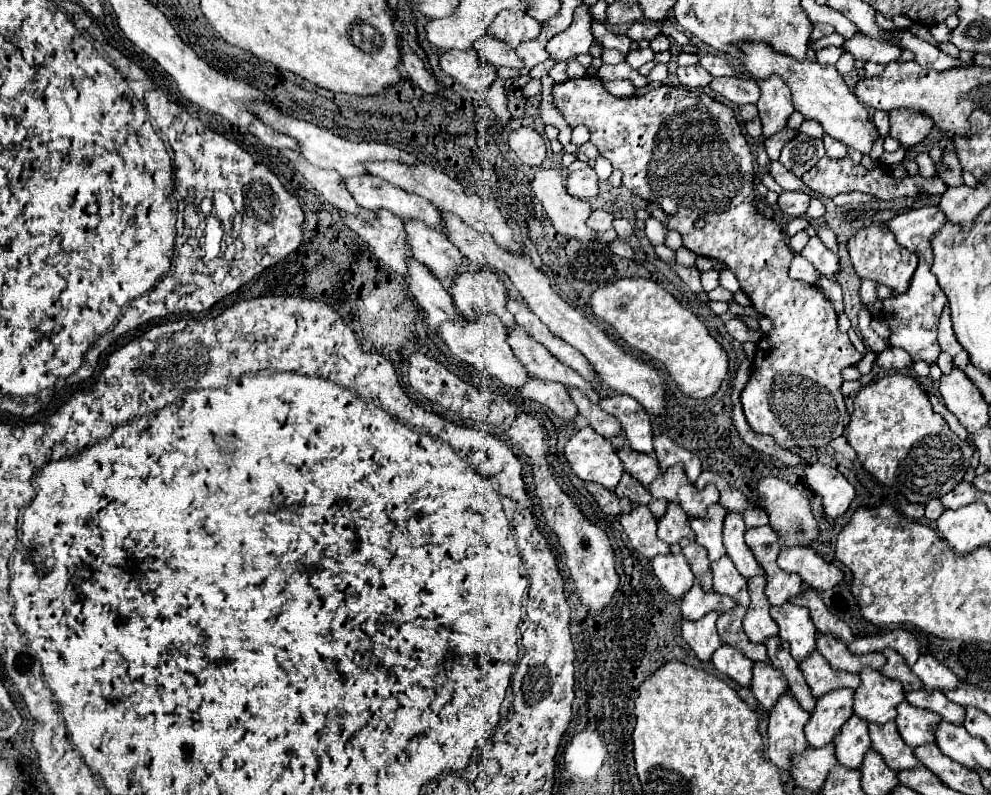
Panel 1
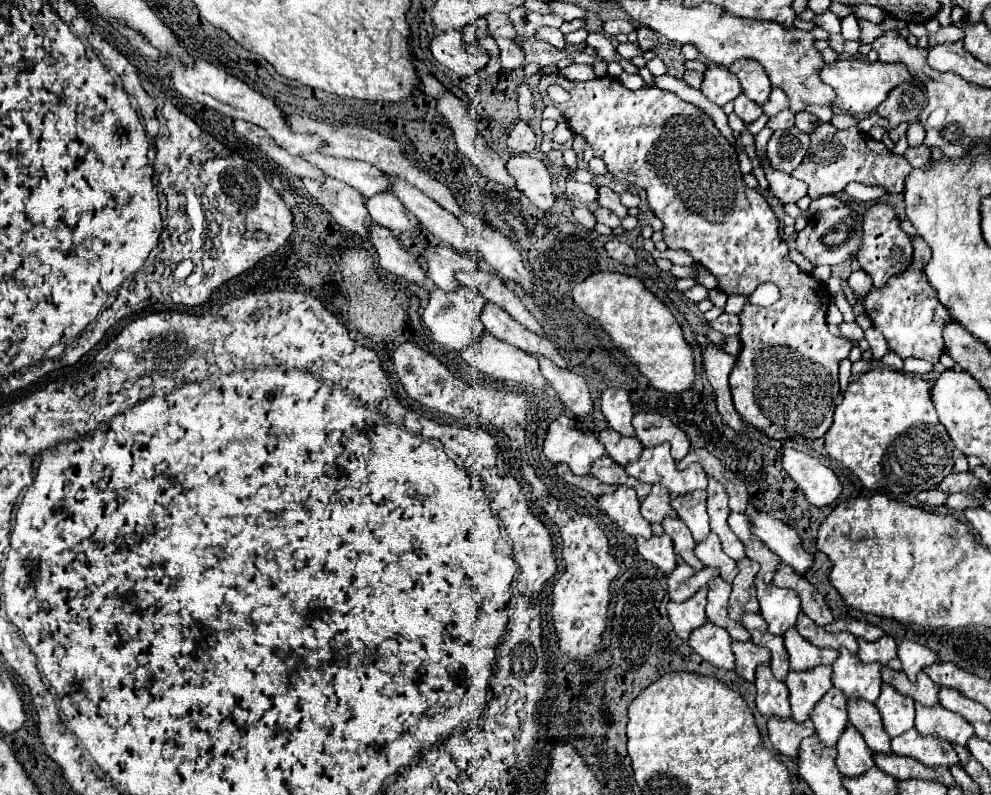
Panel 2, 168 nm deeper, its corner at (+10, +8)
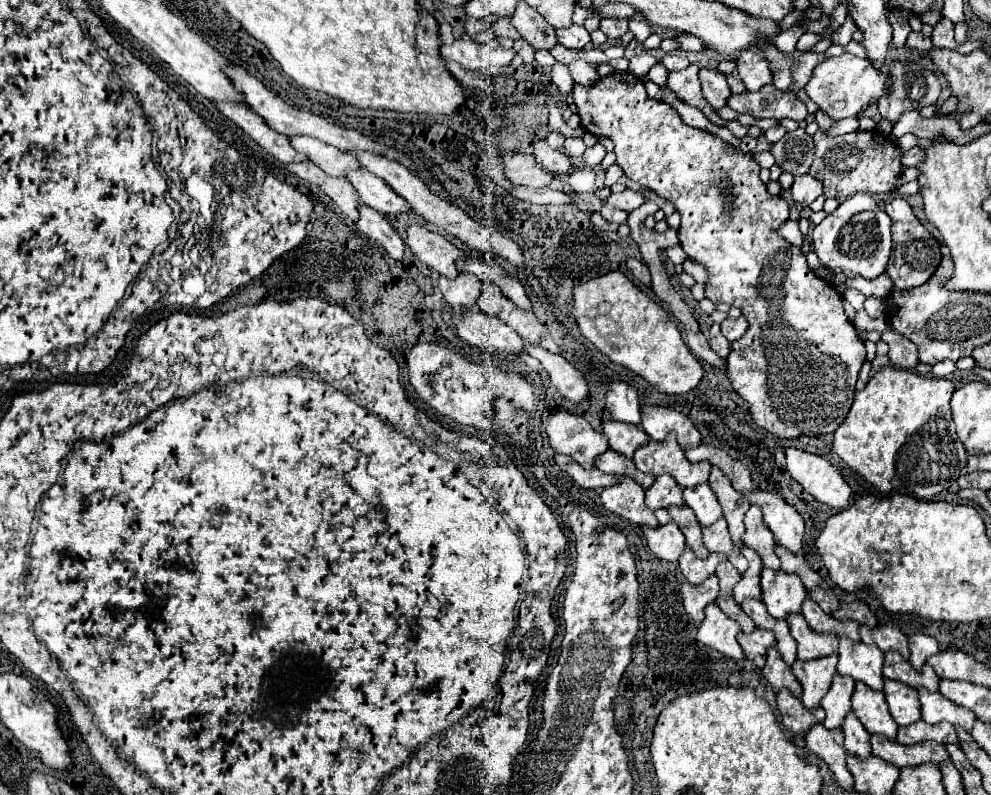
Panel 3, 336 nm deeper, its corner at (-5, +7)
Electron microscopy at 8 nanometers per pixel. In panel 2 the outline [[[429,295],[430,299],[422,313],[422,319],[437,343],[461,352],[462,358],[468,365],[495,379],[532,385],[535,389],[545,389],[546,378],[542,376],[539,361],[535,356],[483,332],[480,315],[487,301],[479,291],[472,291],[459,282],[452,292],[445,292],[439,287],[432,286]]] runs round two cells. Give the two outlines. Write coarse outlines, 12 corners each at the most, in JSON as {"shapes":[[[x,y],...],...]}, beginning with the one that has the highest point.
{"shapes":[[[462,282],[432,286],[422,319],[432,338],[461,352],[483,332],[487,302]],[[479,334],[461,356],[477,371],[545,389],[539,361]]]}

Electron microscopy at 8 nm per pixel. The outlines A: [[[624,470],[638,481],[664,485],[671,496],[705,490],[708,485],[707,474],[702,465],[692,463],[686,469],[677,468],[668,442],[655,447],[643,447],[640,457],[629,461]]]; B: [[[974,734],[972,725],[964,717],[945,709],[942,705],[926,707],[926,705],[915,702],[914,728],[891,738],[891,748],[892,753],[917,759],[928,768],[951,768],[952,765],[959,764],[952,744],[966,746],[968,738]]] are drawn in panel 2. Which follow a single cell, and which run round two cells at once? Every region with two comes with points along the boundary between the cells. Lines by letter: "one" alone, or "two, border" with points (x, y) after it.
A: one
B: two, border (915, 728), (921, 734), (936, 735), (951, 744)

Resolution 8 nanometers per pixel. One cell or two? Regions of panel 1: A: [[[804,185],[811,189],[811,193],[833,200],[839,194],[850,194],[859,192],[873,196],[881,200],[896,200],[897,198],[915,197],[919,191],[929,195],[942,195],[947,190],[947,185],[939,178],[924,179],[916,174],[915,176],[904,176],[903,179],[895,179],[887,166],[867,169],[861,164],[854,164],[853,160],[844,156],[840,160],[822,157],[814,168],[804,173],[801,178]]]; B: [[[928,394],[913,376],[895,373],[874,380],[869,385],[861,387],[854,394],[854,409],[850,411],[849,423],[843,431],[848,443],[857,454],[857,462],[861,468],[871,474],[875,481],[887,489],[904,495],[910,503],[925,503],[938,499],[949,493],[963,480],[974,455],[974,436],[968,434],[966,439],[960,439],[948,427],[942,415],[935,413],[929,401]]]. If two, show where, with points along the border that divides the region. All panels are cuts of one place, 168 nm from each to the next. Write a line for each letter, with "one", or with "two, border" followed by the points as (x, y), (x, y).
A: one
B: one

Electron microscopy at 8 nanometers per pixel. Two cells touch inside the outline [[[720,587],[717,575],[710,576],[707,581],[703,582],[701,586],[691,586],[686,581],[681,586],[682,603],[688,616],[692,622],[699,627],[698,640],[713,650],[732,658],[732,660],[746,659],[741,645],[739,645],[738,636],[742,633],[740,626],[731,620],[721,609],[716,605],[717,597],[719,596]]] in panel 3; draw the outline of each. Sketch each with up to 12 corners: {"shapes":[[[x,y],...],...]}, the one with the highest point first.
{"shapes":[[[717,575],[701,586],[686,581],[682,603],[692,622],[700,627],[705,609],[716,603]],[[716,603],[705,609],[698,640],[732,658],[746,659],[740,626]]]}

